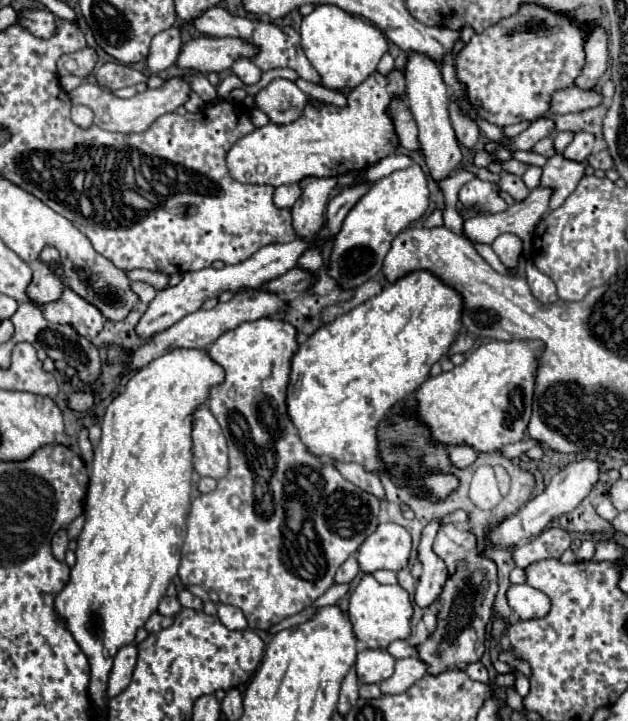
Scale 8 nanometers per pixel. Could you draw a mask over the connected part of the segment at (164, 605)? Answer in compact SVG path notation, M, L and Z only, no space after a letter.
M164 597L160 601L160 605L158 605L158 613L160 615L168 615L168 617L174 617L180 609L182 609L182 605L180 605L178 597Z

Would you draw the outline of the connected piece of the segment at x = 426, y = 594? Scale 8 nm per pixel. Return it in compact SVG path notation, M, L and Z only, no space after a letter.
M428 523L428 527L422 531L420 547L418 547L418 561L422 563L422 575L416 585L416 595L414 601L420 607L432 605L438 595L444 589L444 583L448 579L448 569L444 561L432 551L432 541L436 537L440 523Z

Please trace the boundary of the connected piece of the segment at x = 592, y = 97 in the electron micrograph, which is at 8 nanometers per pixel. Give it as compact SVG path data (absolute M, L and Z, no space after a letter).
M566 87L560 91L554 91L550 99L550 113L578 113L590 107L596 107L602 103L602 97L598 91L580 91L578 87Z

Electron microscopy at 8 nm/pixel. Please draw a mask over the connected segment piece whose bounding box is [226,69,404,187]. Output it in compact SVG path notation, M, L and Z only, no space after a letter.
M394 69L390 75L374 71L348 95L348 107L314 107L308 103L298 121L290 125L268 123L238 139L226 153L228 171L240 183L266 183L272 187L298 183L308 175L340 177L346 171L362 171L364 167L384 159L394 149L396 135L386 111L390 99L402 93L404 75L400 71Z

